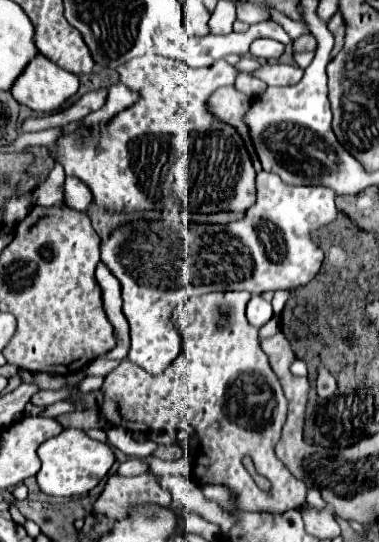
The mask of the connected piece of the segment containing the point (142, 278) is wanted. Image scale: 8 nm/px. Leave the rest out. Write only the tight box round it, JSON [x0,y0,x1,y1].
[100,171,338,373]

